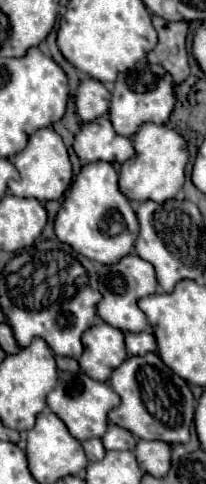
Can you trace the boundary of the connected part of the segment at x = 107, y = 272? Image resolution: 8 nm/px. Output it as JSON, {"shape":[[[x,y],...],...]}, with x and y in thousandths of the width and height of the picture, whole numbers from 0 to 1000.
{"shape":[[[631,523],[631,527],[592,531],[553,548],[505,548],[476,560],[476,581],[485,581],[485,605],[495,605],[495,618],[466,630],[476,651],[515,667],[534,667],[534,671],[553,671],[553,676],[573,676],[592,684],[641,684],[641,688],[709,684],[718,680],[718,659],[709,659],[699,643],[680,643],[670,618],[767,601],[748,548],[699,539],[699,535],[680,535],[660,523]]]}

